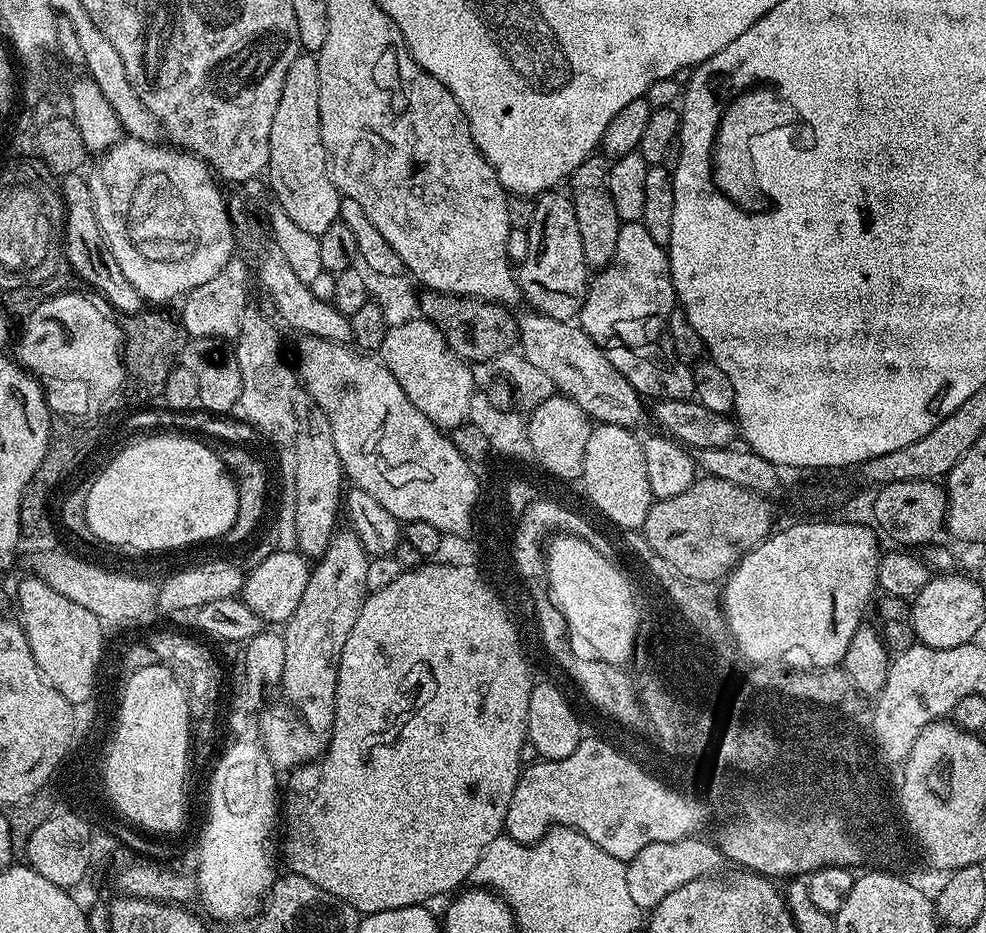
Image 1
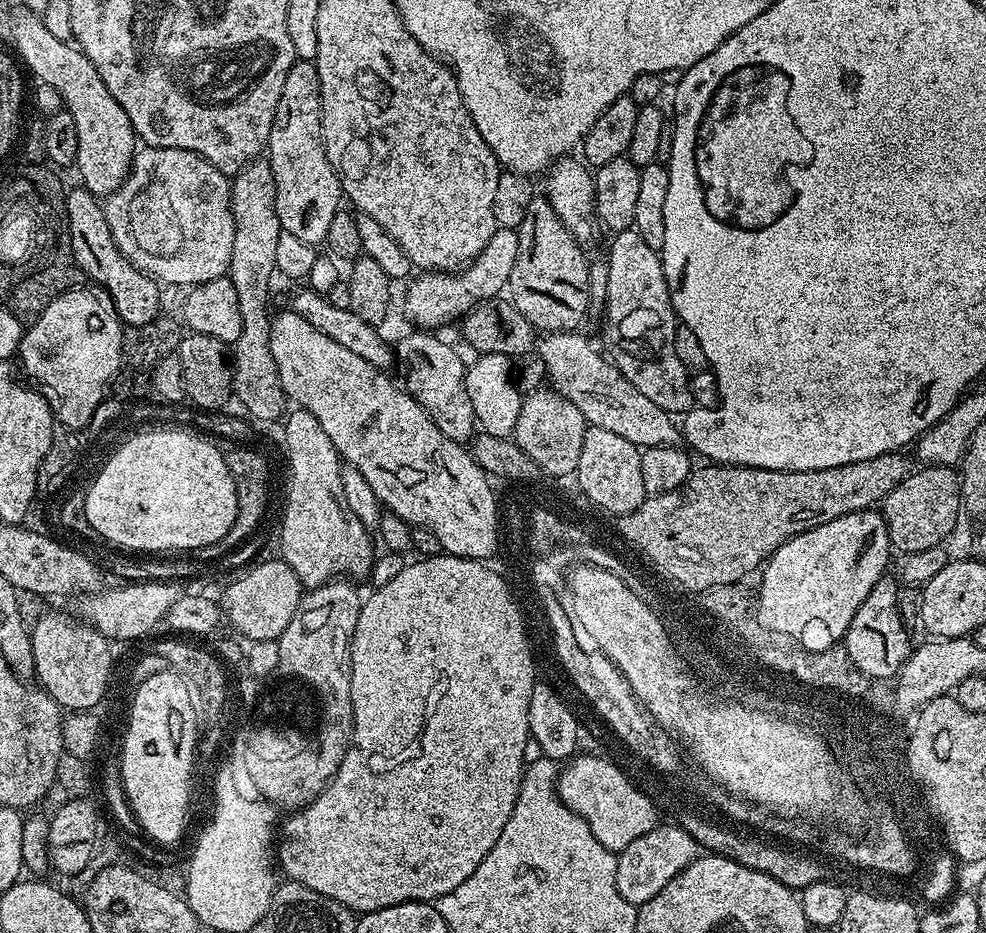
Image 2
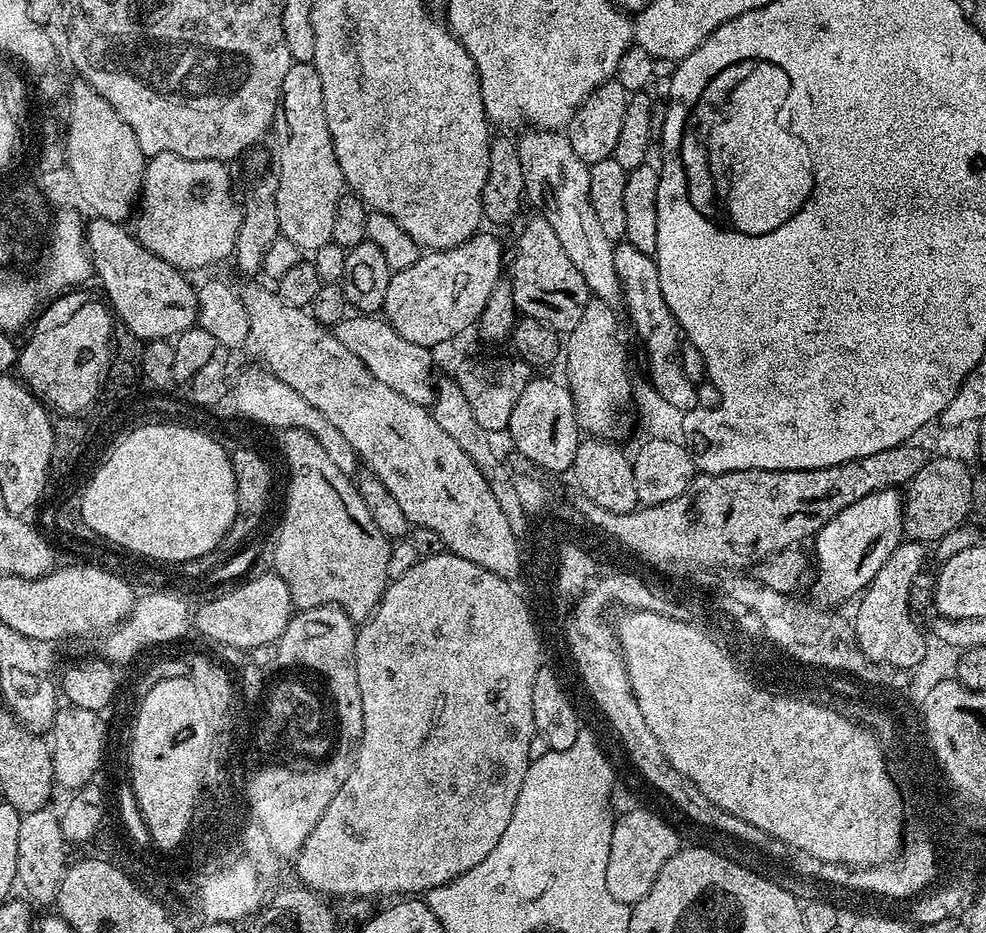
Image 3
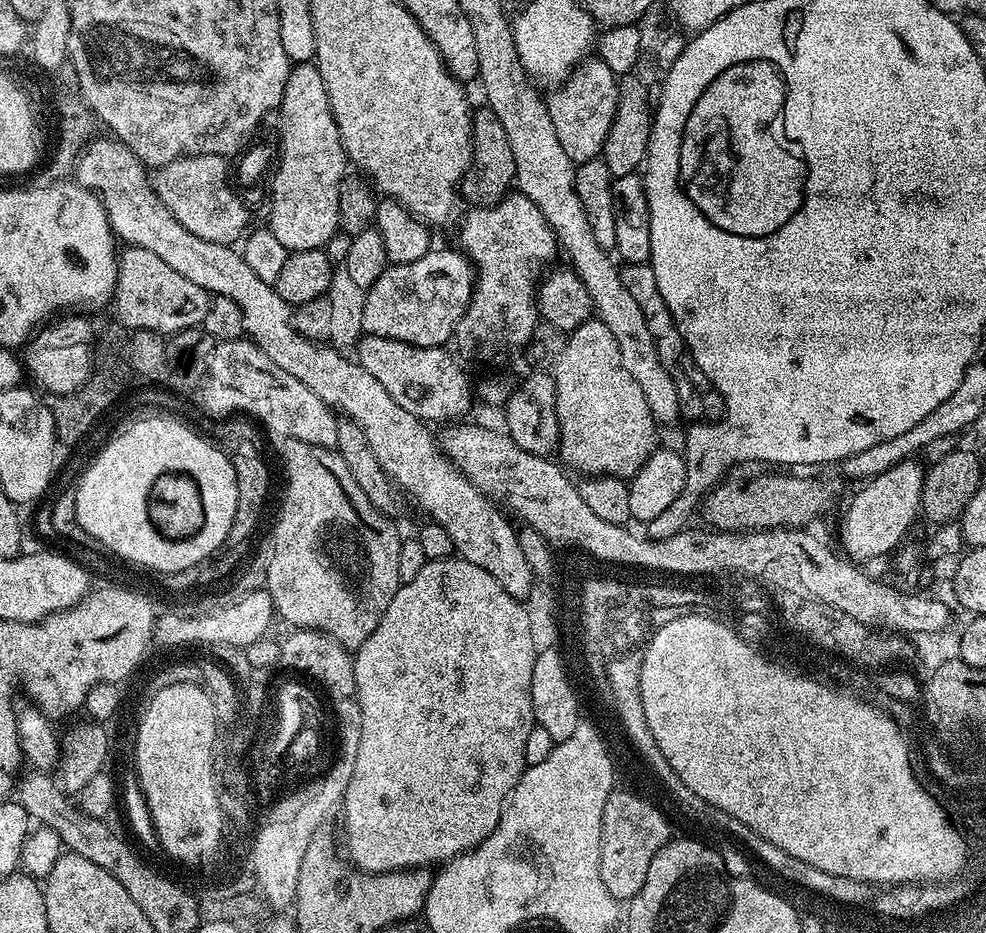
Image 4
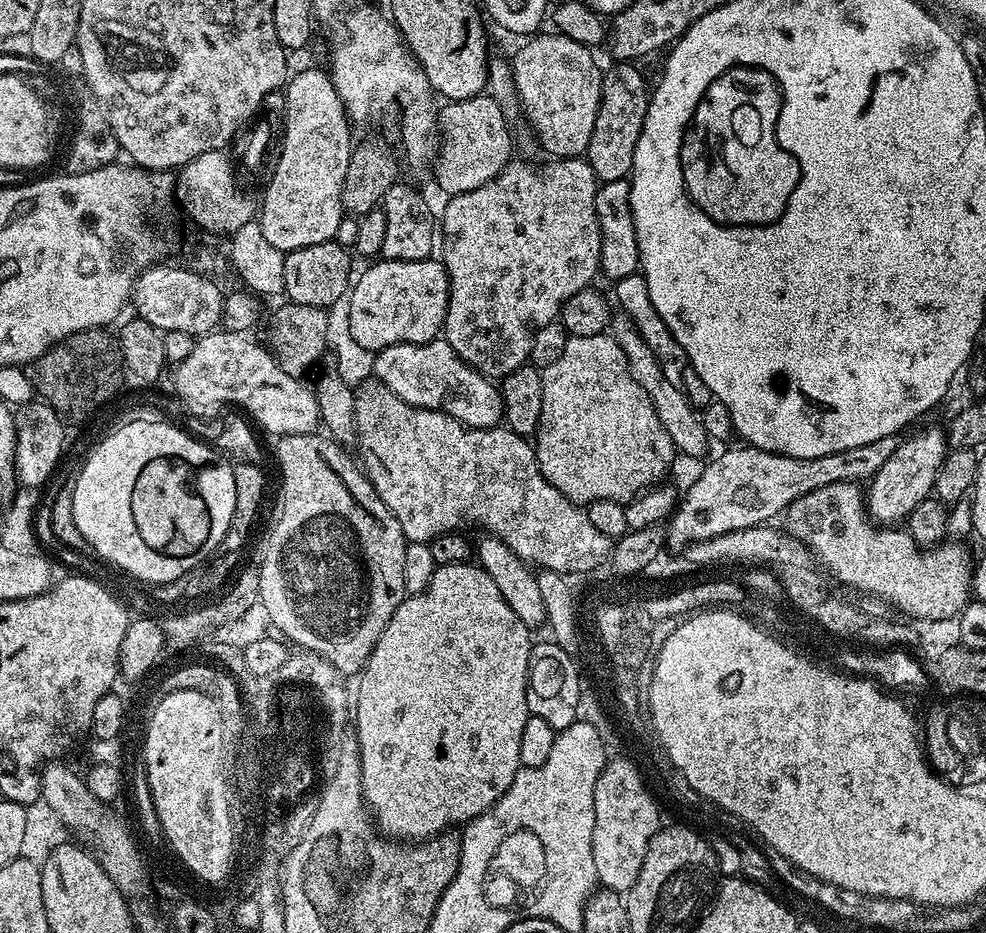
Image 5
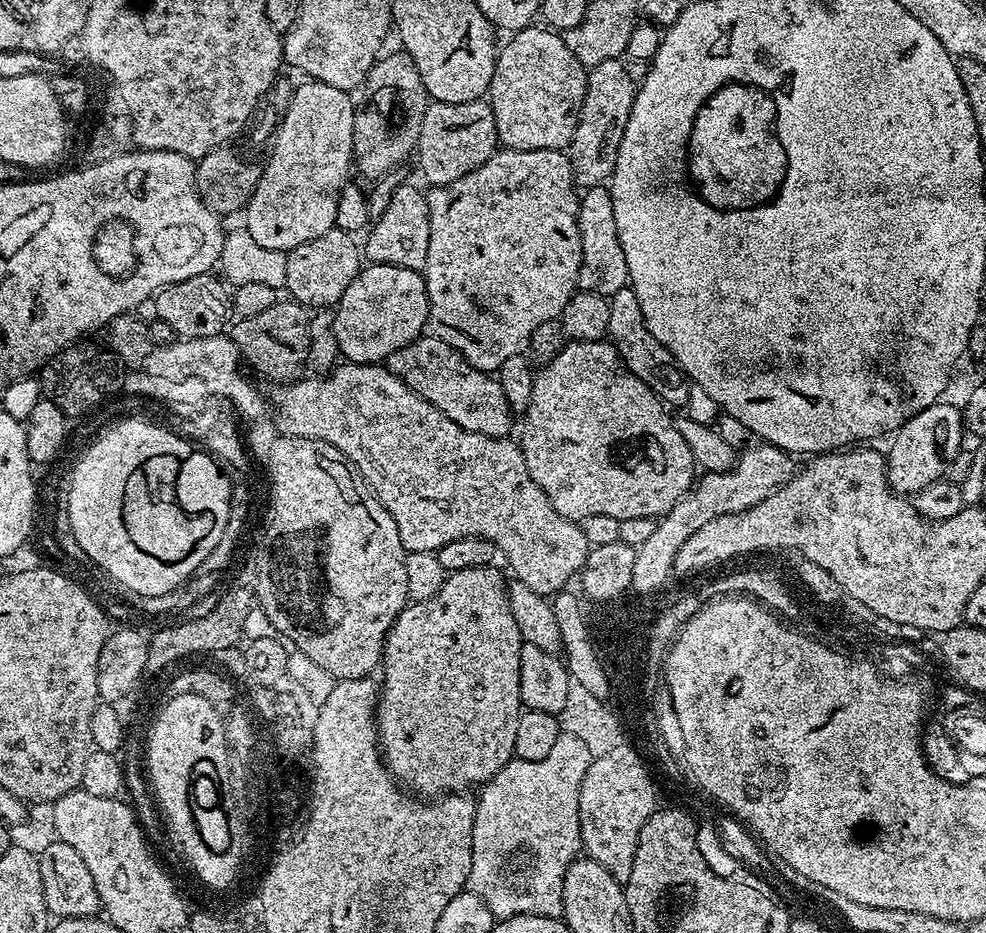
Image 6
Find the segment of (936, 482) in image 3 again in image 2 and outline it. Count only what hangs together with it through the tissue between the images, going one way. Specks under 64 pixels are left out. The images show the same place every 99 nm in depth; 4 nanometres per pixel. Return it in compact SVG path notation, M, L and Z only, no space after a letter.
M925 465L920 468L911 471L880 504L892 548L905 555L945 543L962 514L959 473L949 465Z

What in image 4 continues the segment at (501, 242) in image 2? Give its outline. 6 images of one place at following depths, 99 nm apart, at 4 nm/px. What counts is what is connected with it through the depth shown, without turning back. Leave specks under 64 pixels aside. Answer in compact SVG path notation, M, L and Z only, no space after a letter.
M448 248L429 250L418 262L394 264L363 293L364 309L360 312L360 324L367 335L378 335L384 339L401 340L414 347L439 348L447 345L456 335L458 322L463 318L468 303L472 301L474 268L463 251L451 252Z

